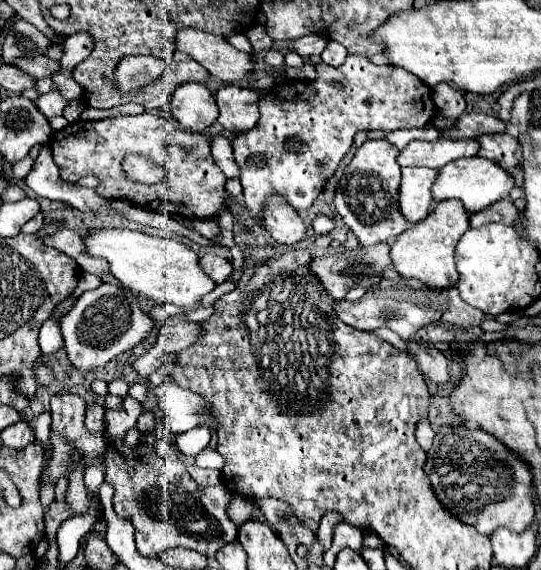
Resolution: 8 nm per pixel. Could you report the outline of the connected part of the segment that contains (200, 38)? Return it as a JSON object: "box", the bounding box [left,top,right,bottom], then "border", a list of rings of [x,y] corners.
{"box":[177,29,255,83],"border":[[[183,29],[177,35],[177,49],[201,63],[215,79],[235,83],[249,79],[255,73],[255,63],[249,53],[237,51],[227,39],[197,29]]]}

